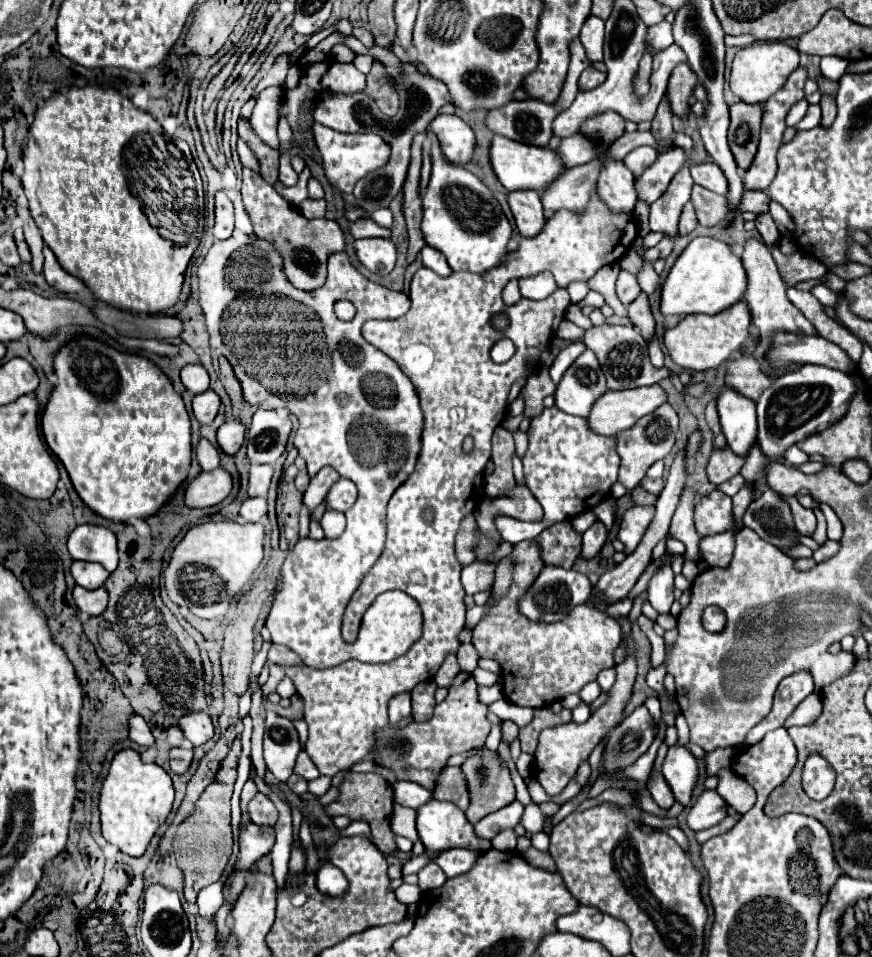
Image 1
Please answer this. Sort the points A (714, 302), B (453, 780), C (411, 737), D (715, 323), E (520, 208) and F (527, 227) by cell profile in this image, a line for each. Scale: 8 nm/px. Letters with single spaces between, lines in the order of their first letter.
A
B
C
D
E F

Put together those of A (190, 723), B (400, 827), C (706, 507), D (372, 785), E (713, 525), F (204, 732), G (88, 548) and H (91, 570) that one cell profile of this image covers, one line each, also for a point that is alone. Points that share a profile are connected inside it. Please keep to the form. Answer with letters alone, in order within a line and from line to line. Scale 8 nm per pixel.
A F
B
C E
D
G
H

